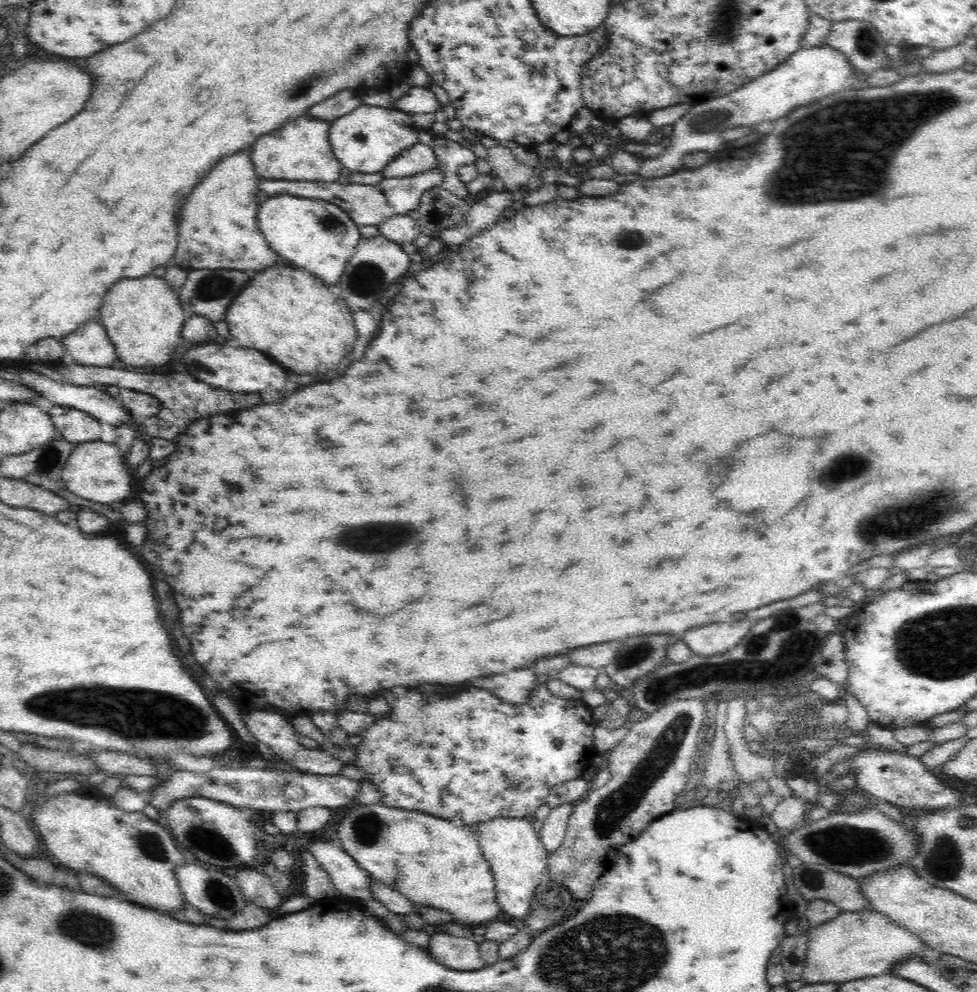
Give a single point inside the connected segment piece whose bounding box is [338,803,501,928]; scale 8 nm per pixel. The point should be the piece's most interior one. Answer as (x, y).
(452, 875)

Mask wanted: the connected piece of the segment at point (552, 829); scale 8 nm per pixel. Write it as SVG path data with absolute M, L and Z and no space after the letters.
M573 803L562 804L562 806L552 808L543 822L543 828L539 835L549 854L556 852L556 848L560 848L560 844L565 838L569 826L569 814L573 811L573 805Z

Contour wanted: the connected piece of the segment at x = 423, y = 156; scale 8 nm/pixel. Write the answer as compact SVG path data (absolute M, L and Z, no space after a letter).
M418 142L400 152L382 172L385 178L416 176L432 170L436 166L436 158L432 144Z

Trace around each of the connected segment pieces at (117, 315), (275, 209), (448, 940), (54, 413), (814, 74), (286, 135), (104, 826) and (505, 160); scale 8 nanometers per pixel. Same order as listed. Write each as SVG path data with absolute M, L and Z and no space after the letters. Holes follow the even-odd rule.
M147 275L114 283L102 300L98 319L116 348L118 365L144 367L168 362L182 338L187 317L178 299L178 291L174 291L165 278Z
M274 196L266 202L260 200L257 210L258 228L281 262L288 262L300 271L314 274L330 286L336 285L336 282L342 278L346 263L351 256L354 256L358 244L361 244L363 240L360 230L358 230L359 226L350 219L349 214L326 200L306 200L306 198L298 198L298 196Z
M431 932L428 951L434 960L453 970L476 971L486 964L472 937Z
M53 406L48 413L64 440L74 445L100 440L100 421L87 412L67 406Z
M828 44L822 46L805 46L793 52L783 63L780 63L772 72L760 75L742 85L738 90L720 96L716 100L700 102L698 106L690 108L680 120L676 120L671 135L671 145L662 147L657 144L646 144L641 155L647 157L640 160L640 168L637 174L644 178L663 177L674 174L678 170L678 162L682 158L694 152L716 152L722 146L722 130L725 128L736 128L736 126L754 126L764 120L778 120L786 116L790 110L804 106L812 100L822 100L836 92L847 89L854 84L859 84L856 75L858 72L850 65L850 59L844 53L830 47Z
M304 114L288 120L280 130L263 135L256 146L250 146L250 159L254 171L263 182L276 180L312 180L316 182L336 182L340 178L340 162L332 154L328 138L330 122ZM262 144L266 144L262 148Z
M76 791L61 793L52 796L51 798L48 798L48 796L41 796L41 800L37 801L32 808L32 818L38 829L38 833L46 844L46 852L47 854L54 856L54 859L59 866L66 866L66 868L72 868L72 870L76 870L76 872L86 872L104 879L107 883L110 883L112 887L116 887L118 891L122 891L124 896L128 896L128 898L124 898L124 900L132 901L132 903L138 903L148 908L154 908L154 910L162 910L162 912L170 912L170 914L176 912L178 908L188 909L187 903L185 902L185 896L182 894L178 879L175 875L175 868L179 864L184 863L182 847L177 844L176 839L173 838L171 831L166 827L163 819L157 821L152 820L143 811L127 812L122 810L122 808L116 807L116 805L112 803L112 799L106 797L100 798L96 794L76 793Z
M498 145L487 150L492 175L504 183L505 190L524 190L524 186L537 173L534 169L523 164L507 147Z

